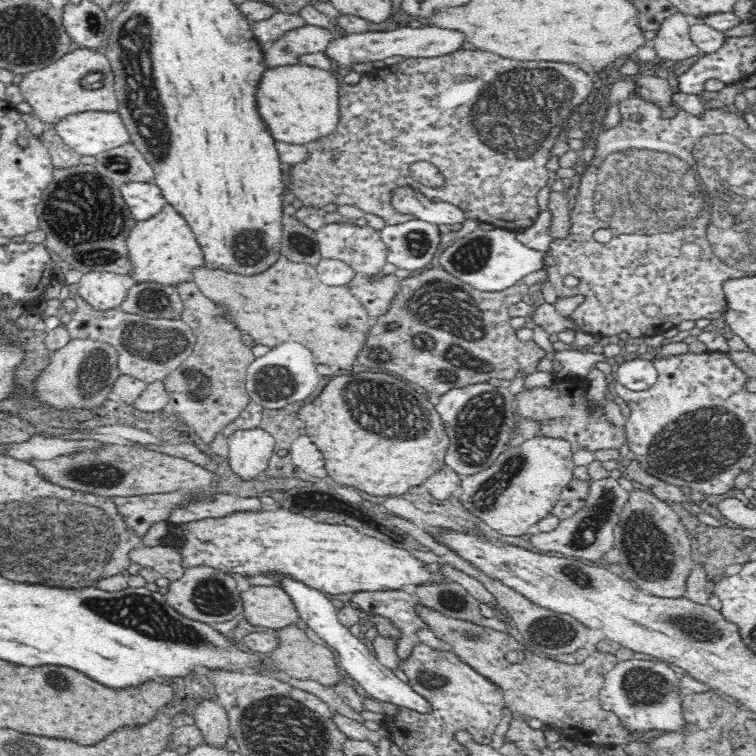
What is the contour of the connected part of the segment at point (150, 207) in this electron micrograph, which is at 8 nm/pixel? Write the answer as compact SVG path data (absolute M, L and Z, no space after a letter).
M128 182L121 185L119 190L136 221L152 218L167 204L155 183Z

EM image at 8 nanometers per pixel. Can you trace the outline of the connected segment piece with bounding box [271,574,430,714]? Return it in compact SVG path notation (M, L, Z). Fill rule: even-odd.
M272 574L271 577L278 580L279 586L292 598L299 618L304 620L307 626L338 654L341 669L354 679L360 688L364 688L370 696L379 701L392 702L398 707L409 708L422 714L430 712L430 703L426 701L426 698L414 691L408 683L397 678L392 669L383 667L377 658L368 651L362 637L352 635L347 626L340 623L336 606L326 598L324 593L284 574Z

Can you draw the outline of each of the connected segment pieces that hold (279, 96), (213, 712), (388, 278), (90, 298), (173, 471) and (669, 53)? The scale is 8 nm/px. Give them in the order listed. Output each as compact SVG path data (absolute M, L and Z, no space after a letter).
M287 65L266 70L258 86L258 108L276 140L304 145L337 130L340 117L339 84L333 71L307 65Z
M216 698L206 699L200 702L195 710L193 717L195 725L200 729L203 742L214 748L224 748L228 738L231 736L229 729L229 718Z
M357 273L346 286L360 299L369 315L375 318L390 310L390 304L400 290L400 280L394 273L384 276Z
M92 271L82 275L77 294L96 310L112 310L119 307L134 284L130 274Z
M102 443L97 449L84 449L77 453L57 456L48 460L30 459L29 463L37 468L38 474L48 482L72 490L105 497L130 497L146 494L171 493L174 491L194 491L201 486L215 486L214 473L210 468L194 464L185 458L170 456L162 452L145 449L143 446L127 446Z
M678 12L666 18L657 29L657 35L650 41L657 56L672 61L698 56L698 46L694 45L690 37L691 25L692 20L684 13Z

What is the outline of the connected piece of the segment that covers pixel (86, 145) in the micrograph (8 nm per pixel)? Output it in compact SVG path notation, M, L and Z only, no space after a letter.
M87 111L68 116L52 128L66 145L82 156L98 156L131 142L117 112Z

